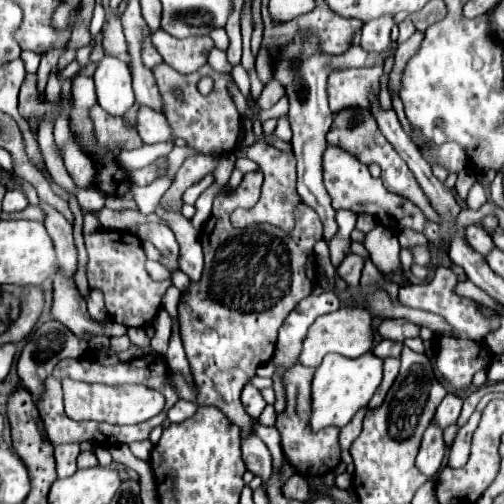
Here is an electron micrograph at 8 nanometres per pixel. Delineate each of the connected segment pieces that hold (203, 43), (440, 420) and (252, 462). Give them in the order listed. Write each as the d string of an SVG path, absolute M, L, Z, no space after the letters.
M164 30L152 32L152 44L168 66L180 74L192 74L206 64L206 54L214 46L210 36L200 38L174 38Z
M448 394L442 400L442 404L438 406L438 410L436 410L436 416L434 416L436 426L440 426L442 430L446 430L448 426L456 424L456 420L460 416L460 410L462 410L462 398L456 396L456 394Z
M250 436L242 442L242 458L246 462L246 468L260 478L272 476L272 456L266 444L258 436Z

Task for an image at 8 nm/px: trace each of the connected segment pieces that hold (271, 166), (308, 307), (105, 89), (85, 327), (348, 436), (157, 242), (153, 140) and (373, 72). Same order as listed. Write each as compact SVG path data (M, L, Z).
M260 138L258 142L254 142L252 146L242 146L235 150L236 157L246 157L250 160L254 160L260 170L264 172L264 182L262 185L262 196L258 200L256 206L252 210L236 210L230 220L234 226L242 228L242 226L248 226L252 222L268 222L268 224L274 224L274 226L280 226L282 230L292 230L292 224L294 224L294 218L292 218L292 212L294 212L294 206L298 204L298 194L296 194L296 160L292 154L286 154L286 152L280 152L278 148L268 144L264 138Z
M324 292L320 296L308 296L304 298L304 302L299 302L290 313L290 316L286 318L286 322L282 324L281 328L278 331L278 338L276 342L276 352L272 356L272 362L274 362L274 376L272 376L272 388L276 392L276 402L274 402L274 410L276 414L282 414L284 412L284 406L286 406L286 390L284 390L284 370L292 368L296 362L298 362L298 354L300 354L300 344L302 344L302 338L306 334L306 330L310 328L310 324L314 322L316 316L320 314L330 314L334 310L340 308L340 300L336 298L336 294L332 292Z
M106 54L94 72L98 104L112 116L124 116L134 104L132 78L128 64L112 54Z
M60 270L54 274L54 306L52 318L68 326L72 334L84 340L84 336L120 337L127 334L127 328L114 321L106 324L94 322L86 312L86 300L78 294L72 282L64 280Z
M362 408L362 410L360 410L360 414L356 416L356 420L352 420L346 428L342 428L342 430L340 430L340 448L342 448L342 450L348 450L348 448L350 448L350 444L360 436L364 414L366 414L366 408Z
M148 222L148 224L138 224L136 228L136 236L142 240L148 240L150 244L154 244L158 250L164 252L164 260L162 264L168 270L178 268L178 242L174 238L174 232L164 226L164 224L156 224L156 222Z
M142 106L138 112L136 132L140 134L144 144L158 144L158 142L168 142L174 138L166 116L148 106Z
M382 66L334 70L328 76L328 102L330 110L338 112L346 106L370 106L368 94L380 90Z

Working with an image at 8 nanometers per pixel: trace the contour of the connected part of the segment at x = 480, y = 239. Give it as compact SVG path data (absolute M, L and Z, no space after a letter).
M468 226L468 228L466 228L466 238L468 238L470 244L486 244L486 246L494 246L492 238L490 238L484 230L474 228L474 226Z

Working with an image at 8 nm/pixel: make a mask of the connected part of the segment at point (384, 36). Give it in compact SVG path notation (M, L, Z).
M384 16L371 20L362 27L360 46L364 50L372 50L372 54L382 54L392 44L390 30L394 26L392 16Z

